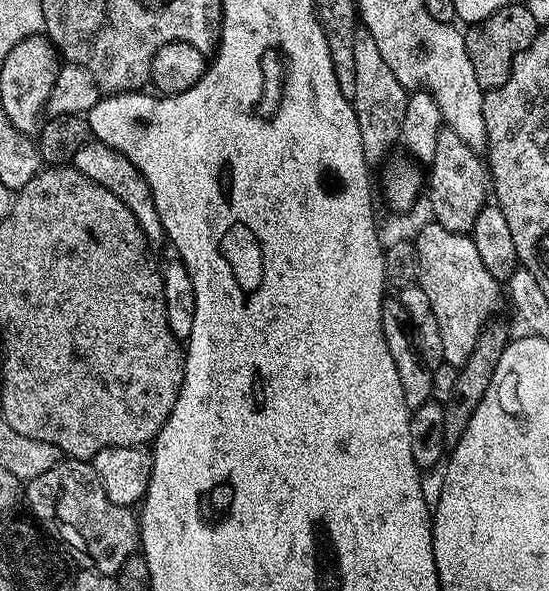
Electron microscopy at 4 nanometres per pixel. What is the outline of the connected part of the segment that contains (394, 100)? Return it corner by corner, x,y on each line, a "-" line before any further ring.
363,26
358,27
353,35
353,53
355,54
355,94
351,103
357,121
359,134
363,138
363,154
365,162
370,166
386,163
389,151
401,140
404,111
407,110
409,96
407,89
391,74
391,66
383,62
383,54
379,54
379,46
375,46
375,38

